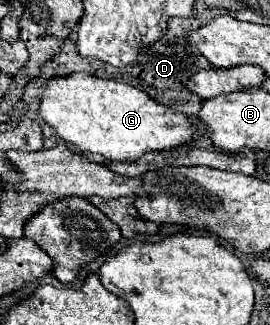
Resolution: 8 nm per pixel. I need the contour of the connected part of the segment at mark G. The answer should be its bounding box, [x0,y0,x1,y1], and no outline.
[39,72,197,162]

